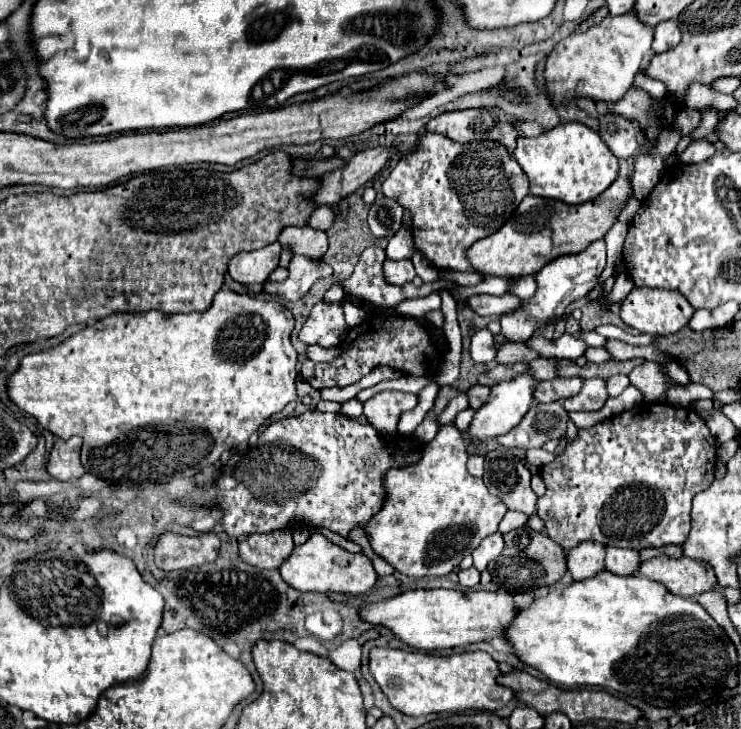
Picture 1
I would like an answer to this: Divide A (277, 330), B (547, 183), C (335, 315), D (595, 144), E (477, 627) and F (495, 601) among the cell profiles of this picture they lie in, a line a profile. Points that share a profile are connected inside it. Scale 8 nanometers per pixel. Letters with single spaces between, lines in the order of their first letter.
A
B D
C
E F

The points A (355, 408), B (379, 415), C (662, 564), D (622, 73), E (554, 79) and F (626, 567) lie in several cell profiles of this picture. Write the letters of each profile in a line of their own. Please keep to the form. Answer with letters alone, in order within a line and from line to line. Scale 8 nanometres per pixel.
A
B
C
D E
F

